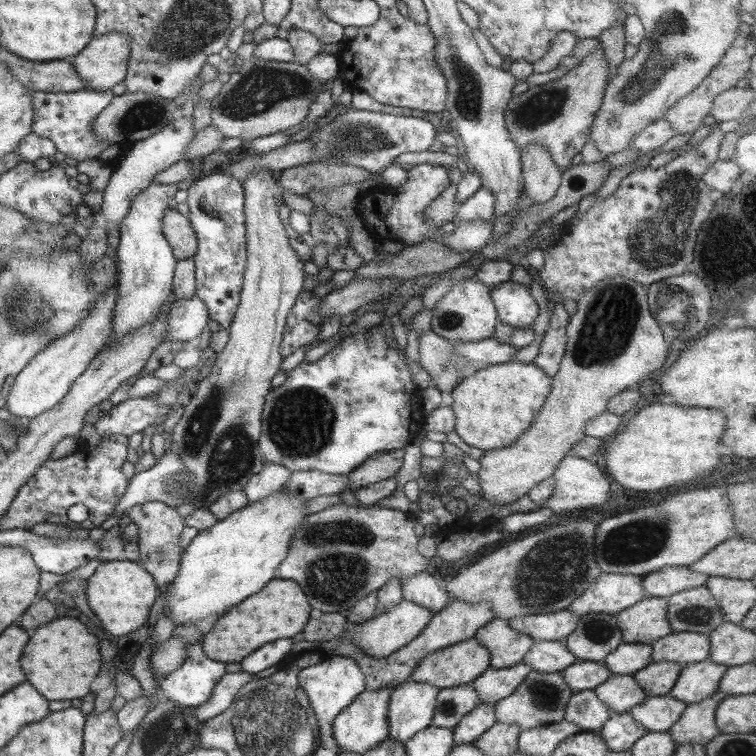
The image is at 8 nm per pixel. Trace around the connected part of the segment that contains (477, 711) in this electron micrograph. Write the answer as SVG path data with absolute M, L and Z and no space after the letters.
M478 702L473 710L462 716L461 720L451 728L453 744L473 744L477 737L481 736L485 730L495 723L493 705Z

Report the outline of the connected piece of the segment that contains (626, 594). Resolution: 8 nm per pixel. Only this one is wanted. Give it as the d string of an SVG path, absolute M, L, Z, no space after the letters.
M601 573L580 594L567 611L581 616L587 613L615 615L645 598L642 576Z

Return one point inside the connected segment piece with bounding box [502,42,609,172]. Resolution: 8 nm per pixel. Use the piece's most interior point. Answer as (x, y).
(558, 115)

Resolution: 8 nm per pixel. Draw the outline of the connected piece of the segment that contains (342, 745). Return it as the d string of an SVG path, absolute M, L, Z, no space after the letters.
M375 689L358 694L333 719L331 733L339 750L362 755L365 751L376 747L382 740L387 739L387 702L393 689Z

